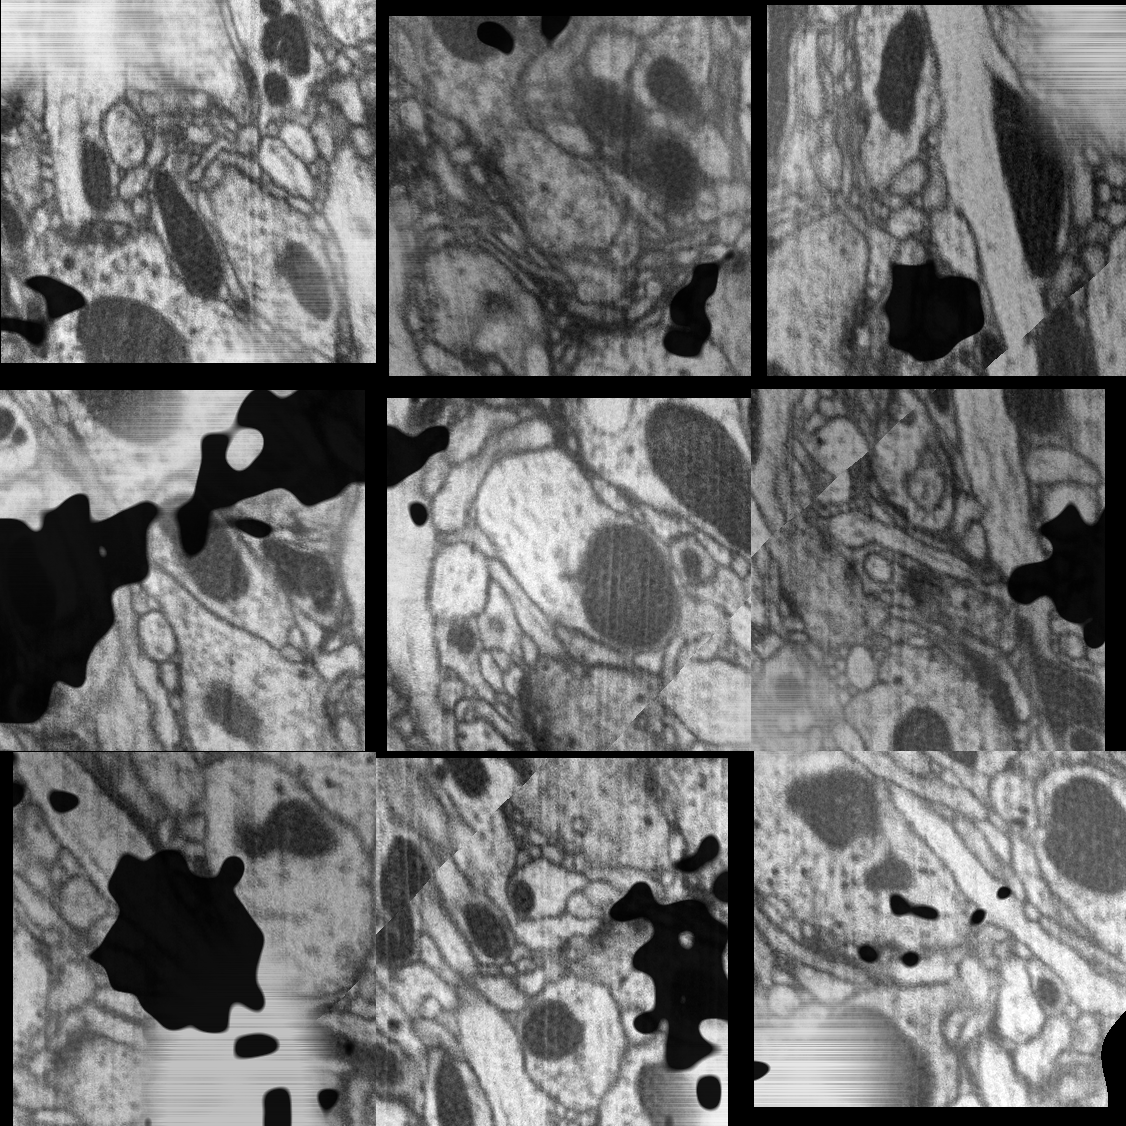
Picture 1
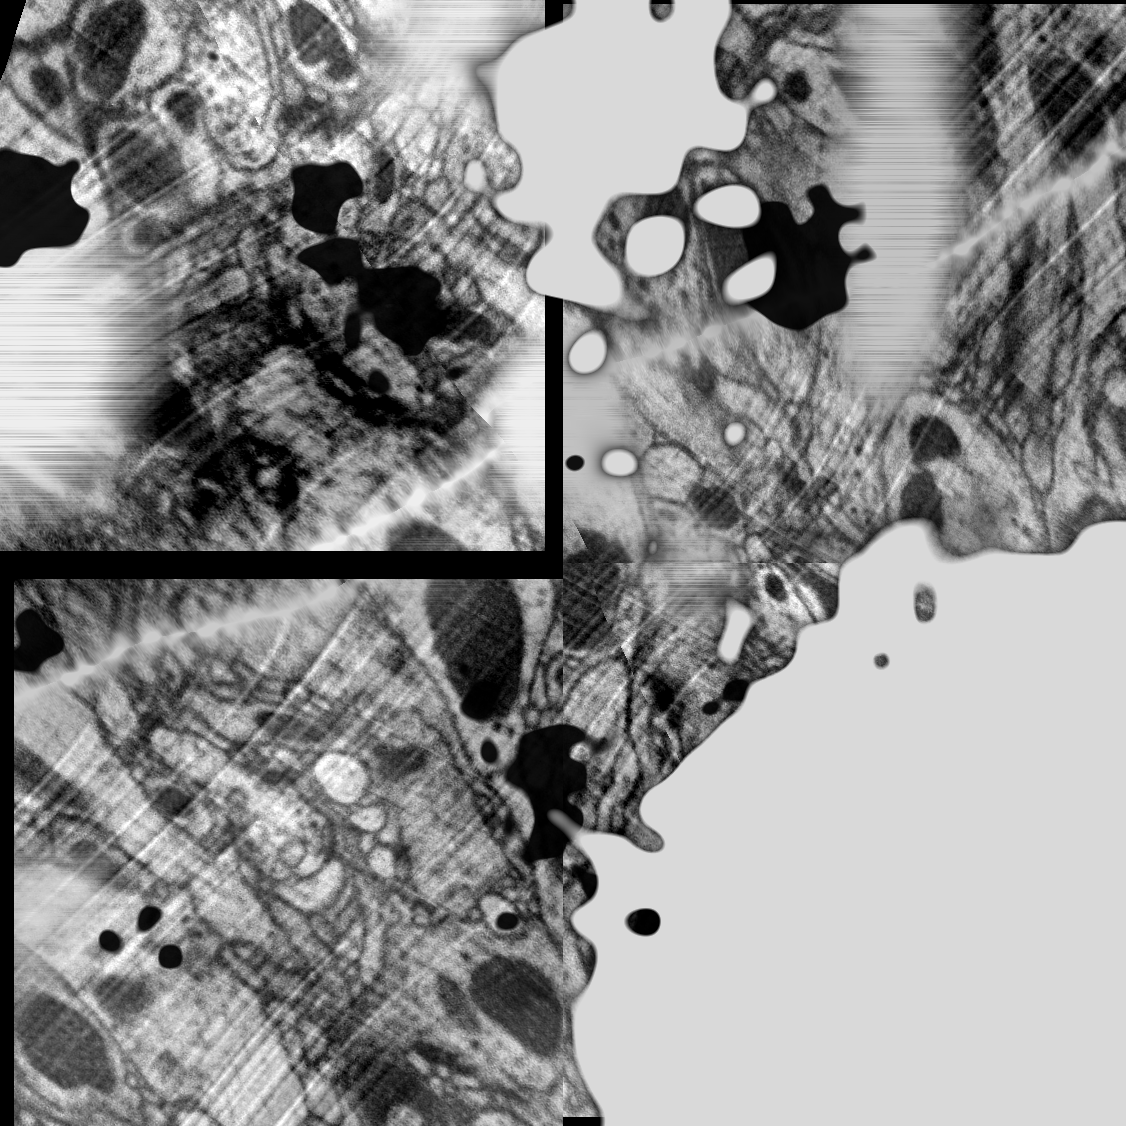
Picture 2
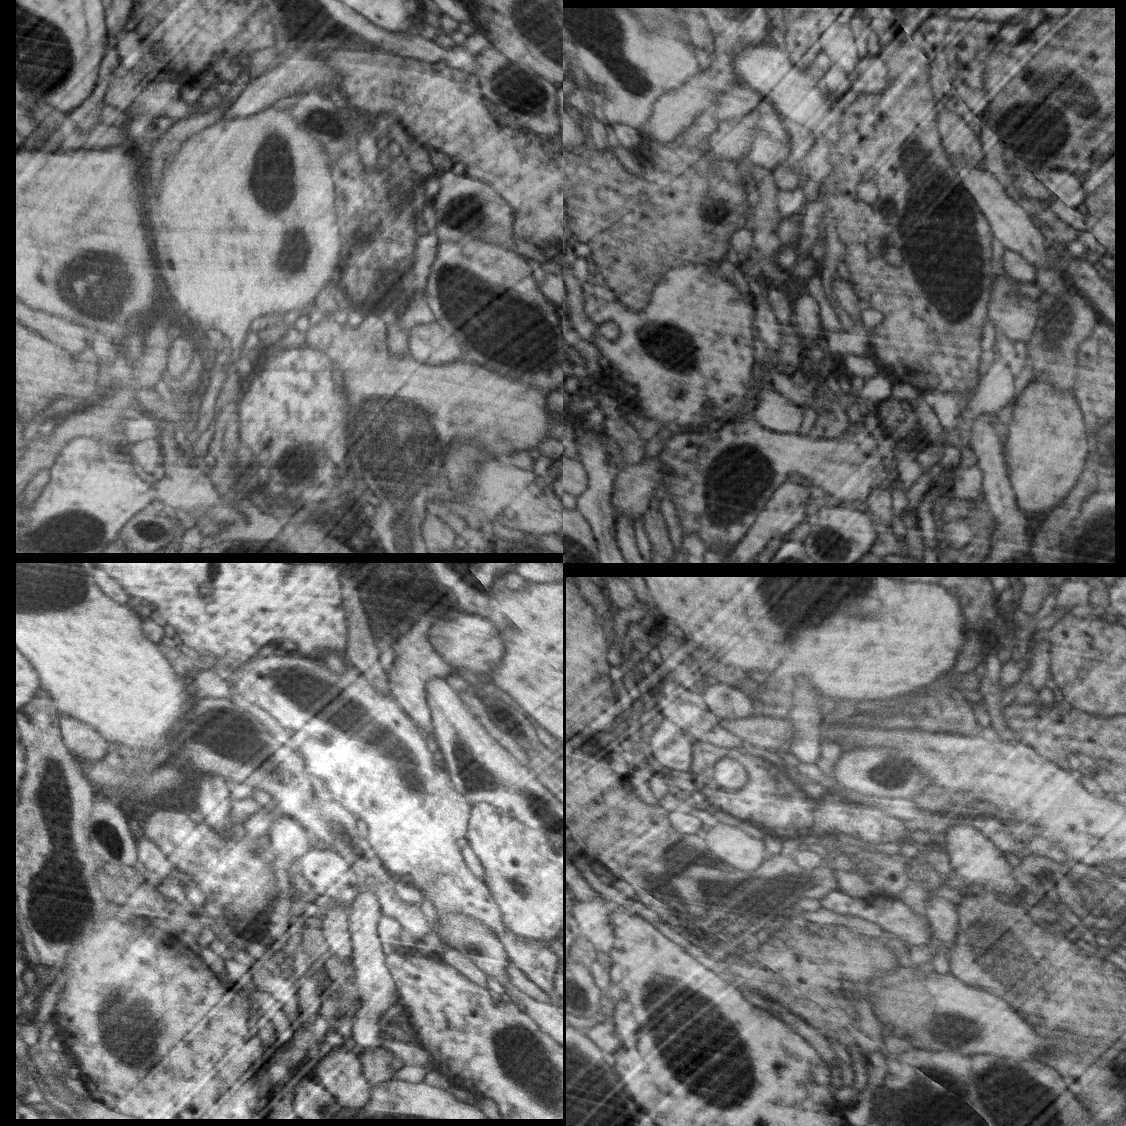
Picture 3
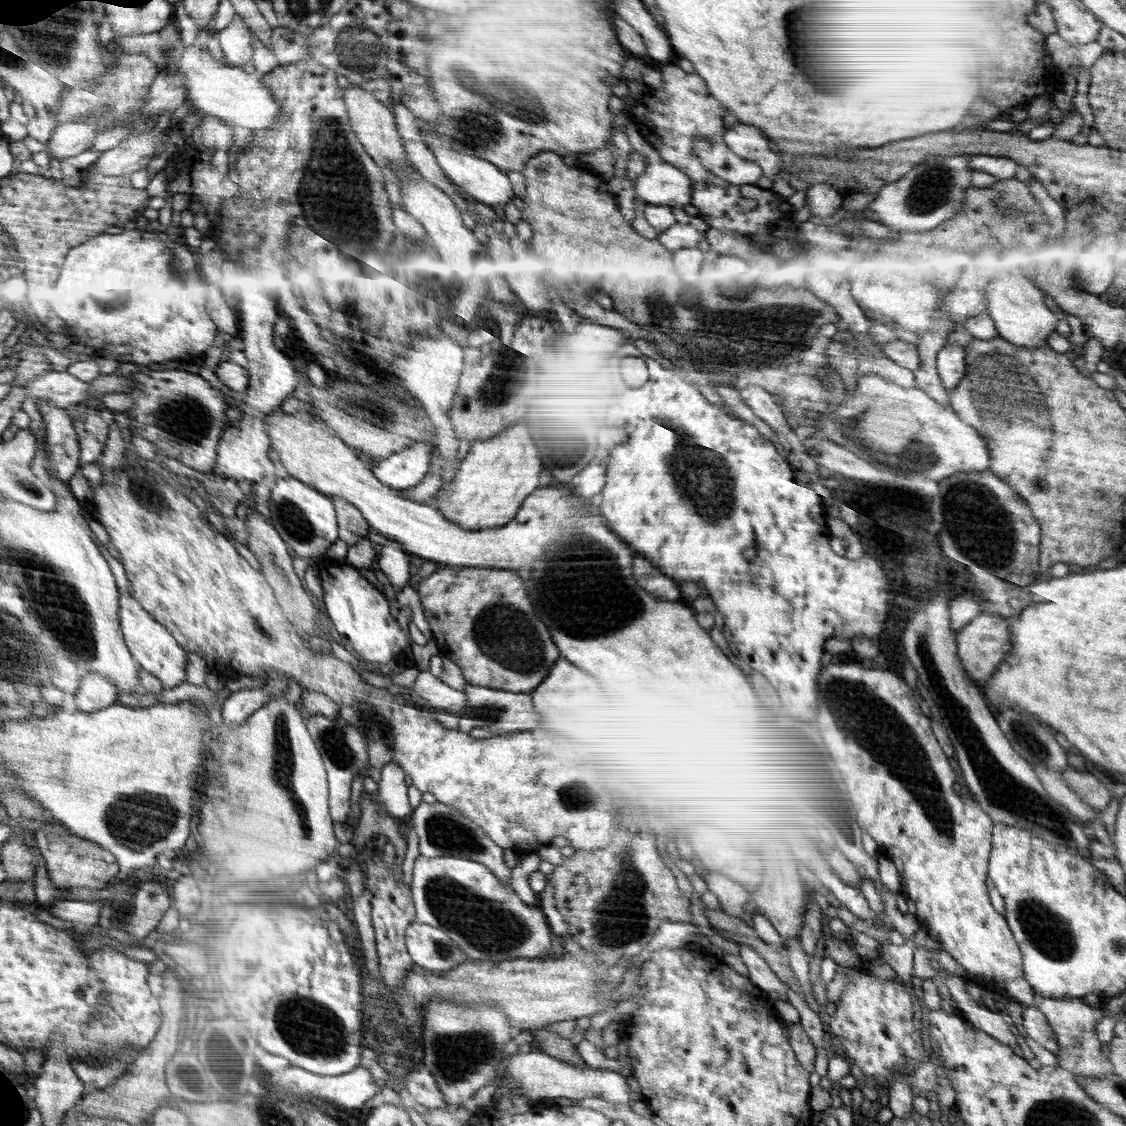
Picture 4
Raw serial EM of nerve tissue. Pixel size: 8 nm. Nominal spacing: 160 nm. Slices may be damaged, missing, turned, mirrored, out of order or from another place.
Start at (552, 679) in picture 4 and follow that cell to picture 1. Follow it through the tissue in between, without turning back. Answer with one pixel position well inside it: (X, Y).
(459, 586)

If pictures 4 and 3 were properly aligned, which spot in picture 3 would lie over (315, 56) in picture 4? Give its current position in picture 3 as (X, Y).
(917, 89)

